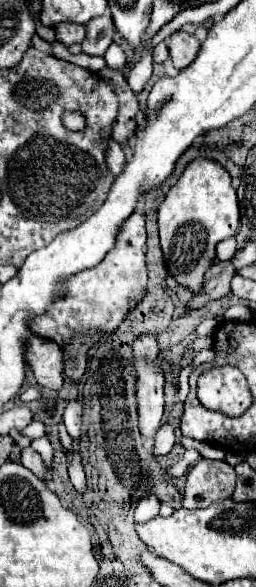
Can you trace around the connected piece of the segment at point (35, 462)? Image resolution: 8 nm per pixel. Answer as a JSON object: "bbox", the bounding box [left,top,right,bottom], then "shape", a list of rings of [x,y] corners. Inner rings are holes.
{"bbox":[20,447,52,483],"shape":[[[32,447],[22,449],[22,453],[20,453],[20,463],[22,463],[26,469],[30,469],[38,479],[42,479],[44,483],[46,483],[46,471],[48,471],[48,469],[52,471],[52,467],[48,467],[48,465],[44,463],[44,459],[40,457],[40,453],[34,451]]]}

